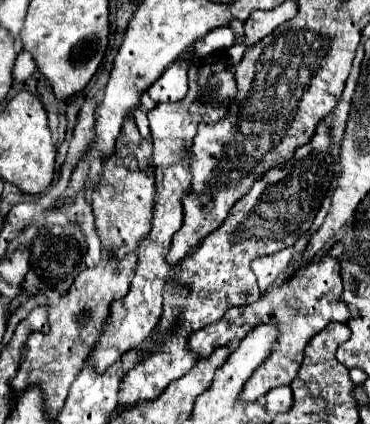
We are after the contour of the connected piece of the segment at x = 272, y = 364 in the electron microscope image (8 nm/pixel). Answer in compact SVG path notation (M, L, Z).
M324 254L322 262L304 264L290 280L264 292L258 302L244 308L232 308L220 322L188 334L186 348L196 352L198 358L208 358L216 348L220 346L230 348L234 342L240 342L254 326L274 324L278 328L278 336L272 346L272 352L254 370L254 374L248 378L248 382L240 392L242 402L254 402L260 396L264 396L268 390L276 386L288 386L296 378L302 364L304 348L318 332L322 332L330 322L344 322L344 324L348 322L348 308L338 300L340 288L342 288L342 278L338 264L334 258Z

